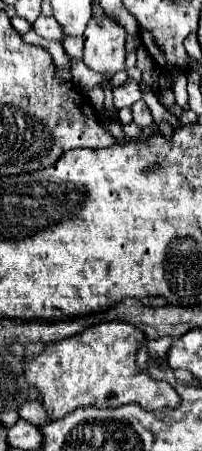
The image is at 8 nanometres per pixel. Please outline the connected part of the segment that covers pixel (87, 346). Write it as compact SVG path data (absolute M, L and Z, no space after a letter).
M104 321L98 325L92 325L84 329L82 333L76 333L74 337L66 337L56 343L48 343L46 349L38 355L32 355L32 359L24 361L24 379L30 387L36 387L42 397L42 405L48 413L48 419L56 421L64 415L80 409L80 407L98 407L98 409L114 409L122 405L136 403L146 411L156 411L162 407L178 407L180 397L174 391L174 387L166 381L156 381L150 375L142 373L136 367L134 361L134 349L138 347L138 341L144 337L144 333L124 321Z

